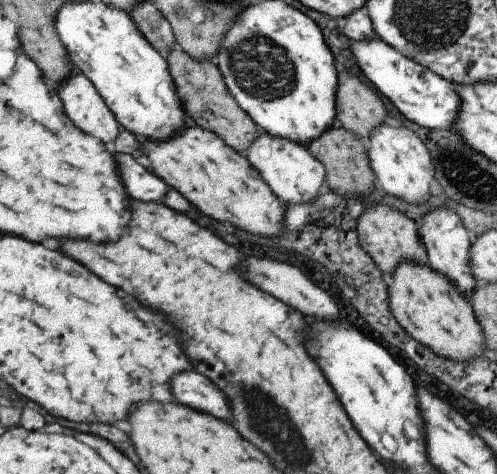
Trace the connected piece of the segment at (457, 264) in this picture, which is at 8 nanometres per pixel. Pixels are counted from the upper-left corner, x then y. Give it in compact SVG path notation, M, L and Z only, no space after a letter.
M428 205L423 225L418 229L421 241L427 250L429 258L427 265L449 279L459 293L470 299L478 284L471 271L471 243L460 217L448 207L434 209Z

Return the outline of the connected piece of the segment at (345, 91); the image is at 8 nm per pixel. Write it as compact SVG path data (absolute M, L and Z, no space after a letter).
M342 69L338 78L336 124L353 132L357 137L370 138L389 115L382 99L370 86L360 82L357 77L344 74Z

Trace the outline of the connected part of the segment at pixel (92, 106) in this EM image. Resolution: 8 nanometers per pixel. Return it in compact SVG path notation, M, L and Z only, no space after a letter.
M75 74L60 86L58 94L64 112L82 132L112 146L122 128L89 78Z

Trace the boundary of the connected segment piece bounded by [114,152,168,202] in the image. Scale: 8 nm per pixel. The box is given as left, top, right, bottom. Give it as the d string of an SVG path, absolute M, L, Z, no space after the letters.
M114 152L114 158L118 160L118 172L122 176L126 192L136 200L152 200L158 202L166 194L168 185L156 174L149 172L145 166L139 164L132 155L118 155Z

